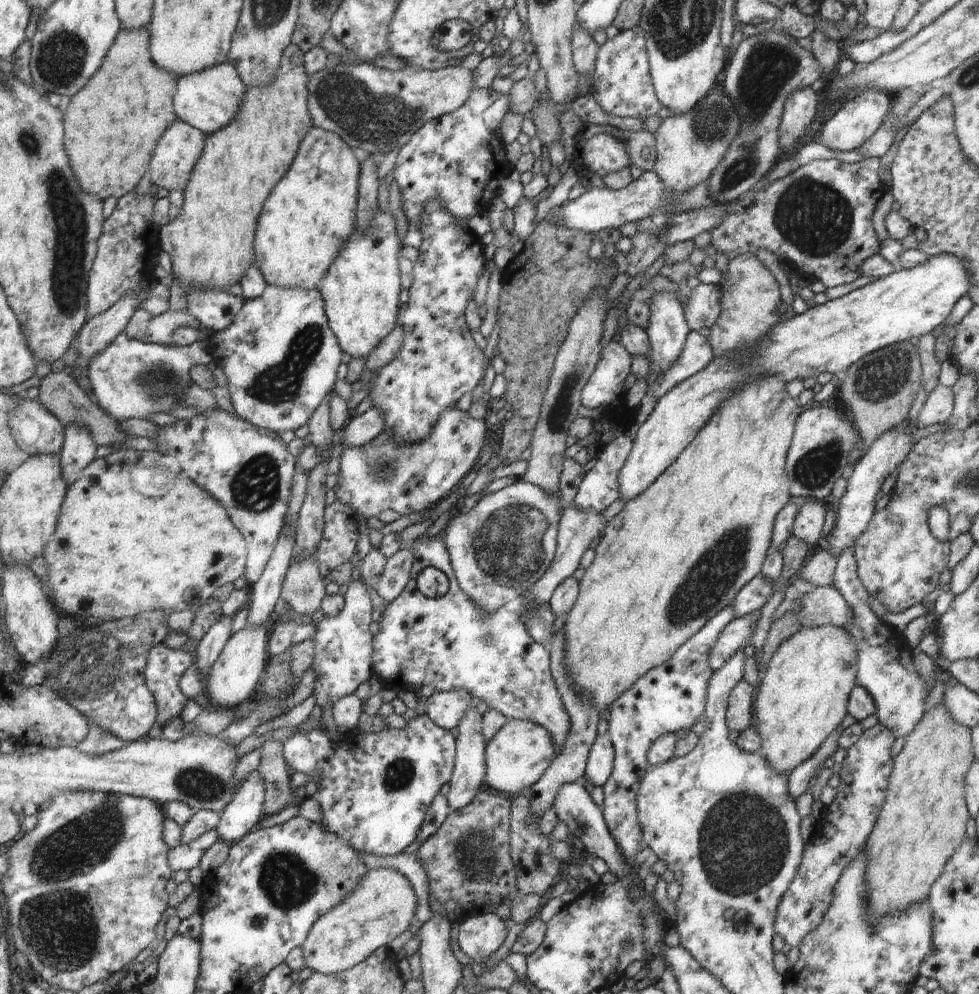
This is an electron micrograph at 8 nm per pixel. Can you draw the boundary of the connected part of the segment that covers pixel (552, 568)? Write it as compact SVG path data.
M574 503L564 504L558 524L555 556L550 566L546 569L545 575L535 582L530 591L527 591L527 598L530 603L533 602L534 605L548 605L558 585L568 577L572 577L574 572L580 568L580 560L582 560L584 552L590 548L595 539L598 539L603 534L607 524L603 512L583 511Z

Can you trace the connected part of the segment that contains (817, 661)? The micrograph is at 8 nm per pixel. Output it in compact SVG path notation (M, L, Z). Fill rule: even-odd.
M802 627L777 648L756 688L754 726L761 736L761 753L777 773L788 773L808 760L846 716L850 691L857 685L857 646L844 627Z

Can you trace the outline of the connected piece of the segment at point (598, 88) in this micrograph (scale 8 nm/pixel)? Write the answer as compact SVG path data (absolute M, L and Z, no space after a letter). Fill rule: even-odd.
M640 27L620 31L619 34L600 46L595 62L594 97L601 110L616 116L631 116L640 120L656 115L663 106L660 104L649 71L649 58L646 43Z

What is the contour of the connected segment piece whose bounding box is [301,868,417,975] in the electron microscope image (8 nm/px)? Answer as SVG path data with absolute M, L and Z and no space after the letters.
M396 869L369 870L360 879L357 887L330 912L321 916L310 928L307 939L302 943L302 954L306 967L314 973L333 975L344 972L368 958L377 948L386 947L391 940L408 930L414 920L417 898L410 881Z

